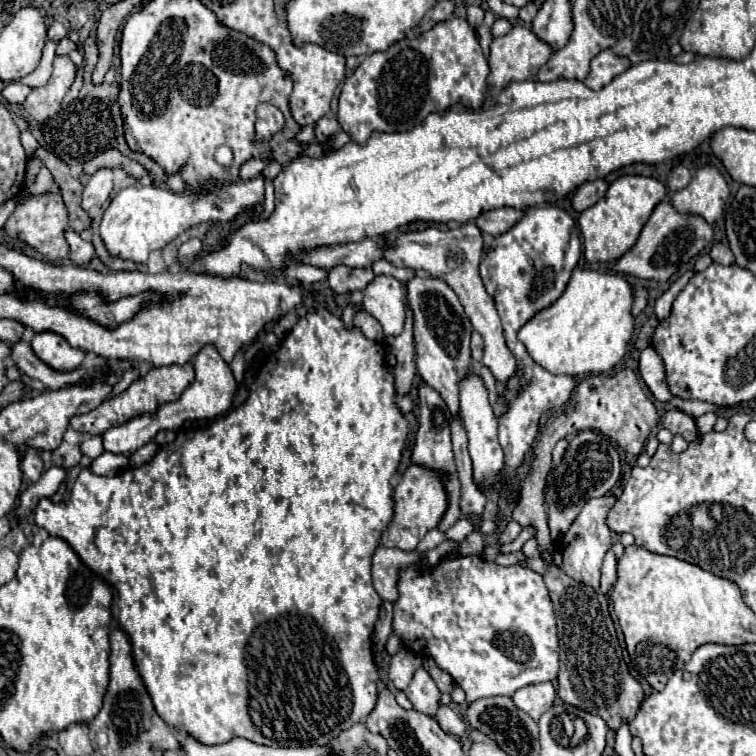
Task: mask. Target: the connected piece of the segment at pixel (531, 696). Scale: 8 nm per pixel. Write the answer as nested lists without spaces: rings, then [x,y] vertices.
[[[543,682],[543,684],[521,688],[511,698],[513,698],[513,702],[519,710],[529,714],[537,722],[539,716],[553,706],[553,702],[557,698],[557,692],[555,692],[551,682]]]

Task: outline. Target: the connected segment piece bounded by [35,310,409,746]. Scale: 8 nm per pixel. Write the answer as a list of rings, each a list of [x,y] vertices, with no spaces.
[[[317,310],[313,314],[307,314],[287,334],[287,338],[283,340],[281,348],[265,362],[265,366],[261,368],[255,384],[251,386],[249,400],[243,406],[239,406],[237,410],[229,412],[223,418],[217,418],[209,428],[195,430],[195,432],[179,432],[175,442],[161,446],[157,456],[151,462],[147,462],[147,464],[143,464],[139,468],[127,468],[125,472],[121,472],[117,476],[111,476],[111,478],[109,476],[97,476],[89,468],[83,468],[79,472],[75,484],[73,484],[69,502],[55,504],[55,502],[43,498],[37,504],[37,508],[35,508],[35,522],[37,522],[37,526],[45,528],[49,532],[49,536],[63,538],[75,550],[75,554],[81,558],[81,562],[87,568],[91,568],[99,578],[103,578],[107,582],[107,586],[111,588],[111,592],[113,592],[113,618],[115,618],[115,622],[121,626],[121,630],[131,640],[135,668],[137,668],[137,672],[139,672],[139,676],[141,676],[141,680],[143,680],[143,684],[145,684],[145,688],[147,688],[147,692],[149,692],[149,696],[153,700],[155,712],[159,712],[159,716],[165,720],[167,726],[177,728],[177,730],[181,730],[181,732],[185,732],[189,736],[195,736],[195,740],[199,740],[201,744],[215,746],[215,744],[223,744],[227,740],[233,740],[233,738],[241,736],[241,738],[247,738],[247,740],[251,740],[255,744],[263,744],[263,746],[311,746],[311,744],[327,746],[341,732],[345,732],[353,724],[361,722],[377,704],[377,680],[379,680],[379,674],[377,674],[377,666],[373,664],[371,634],[373,634],[373,626],[375,626],[375,620],[379,616],[379,606],[381,606],[383,600],[379,598],[379,594],[375,592],[373,582],[371,582],[371,558],[373,558],[375,548],[379,546],[383,530],[387,528],[387,524],[391,522],[391,516],[393,516],[393,486],[391,486],[391,478],[397,472],[397,466],[399,466],[399,460],[401,460],[401,452],[403,452],[403,444],[405,444],[405,438],[407,438],[407,432],[409,432],[409,426],[407,426],[403,414],[399,412],[399,408],[395,404],[393,374],[387,370],[385,354],[381,354],[381,352],[383,352],[383,346],[379,342],[367,340],[359,328],[345,330],[343,322],[337,316],[329,314],[327,310]]]

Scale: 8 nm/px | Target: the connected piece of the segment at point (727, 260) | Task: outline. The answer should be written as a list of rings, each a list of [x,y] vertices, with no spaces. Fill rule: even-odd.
[[[713,244],[713,248],[711,248],[711,258],[713,258],[713,262],[717,262],[717,264],[723,264],[723,266],[731,266],[733,264],[733,254],[731,254],[731,250],[729,250],[729,246],[725,246],[725,244]]]

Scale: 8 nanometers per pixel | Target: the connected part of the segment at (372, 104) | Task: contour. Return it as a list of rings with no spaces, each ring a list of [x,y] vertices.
[[[451,18],[419,38],[401,40],[387,52],[367,56],[341,88],[337,118],[355,142],[365,144],[373,130],[405,132],[421,124],[431,112],[443,112],[457,102],[479,108],[487,94],[487,74],[489,66],[475,30],[467,20]]]

